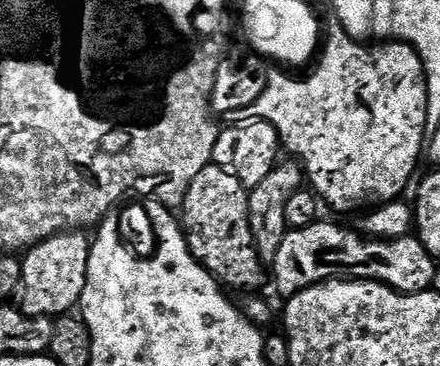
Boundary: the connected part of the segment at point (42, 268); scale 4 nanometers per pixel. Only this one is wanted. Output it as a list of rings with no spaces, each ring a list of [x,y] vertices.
[[[62,232],[37,243],[21,258],[19,308],[32,318],[58,319],[76,311],[81,305],[83,288],[87,288],[90,235],[85,232]]]

